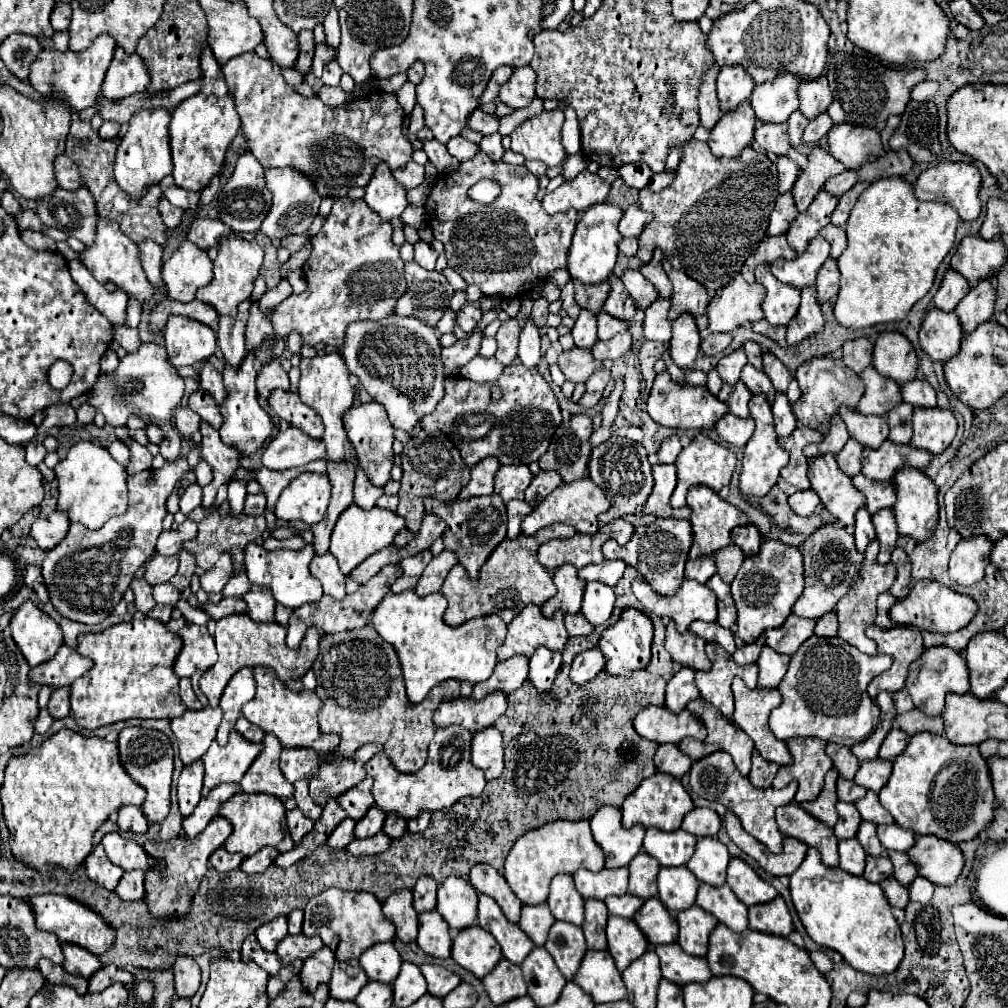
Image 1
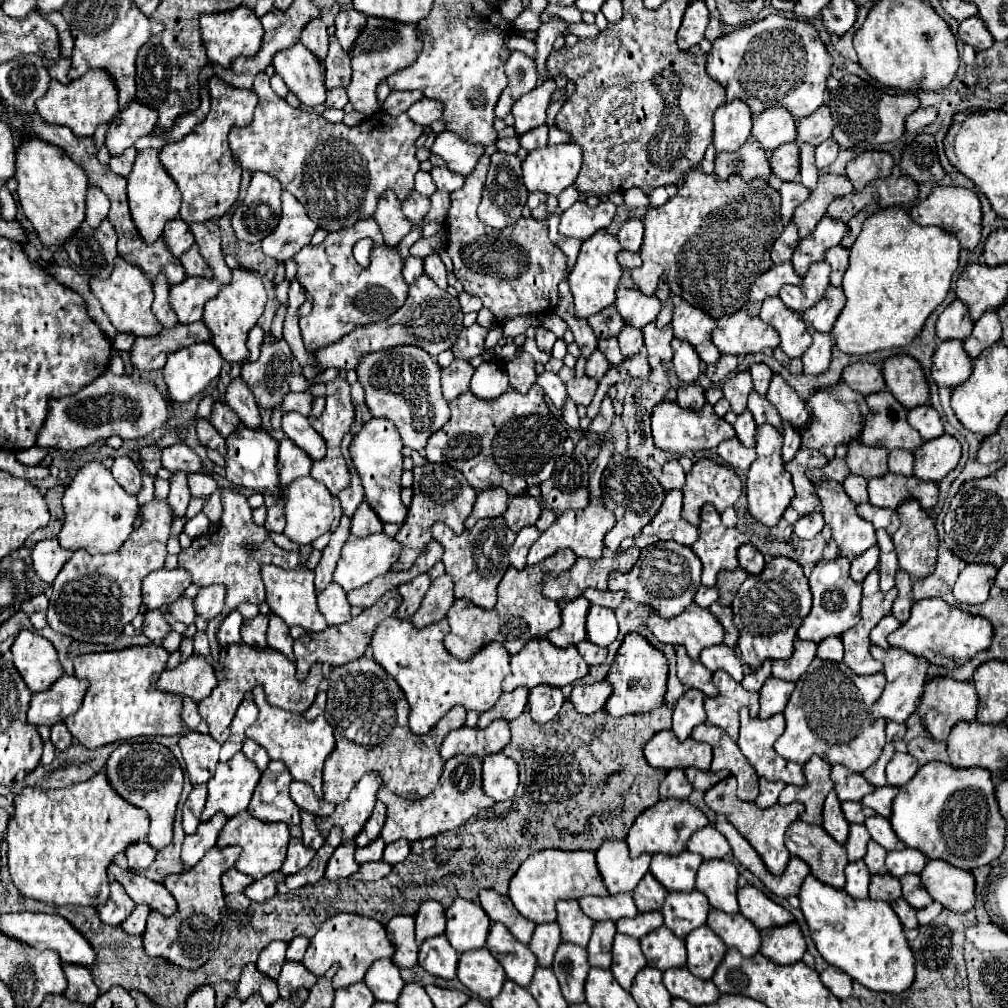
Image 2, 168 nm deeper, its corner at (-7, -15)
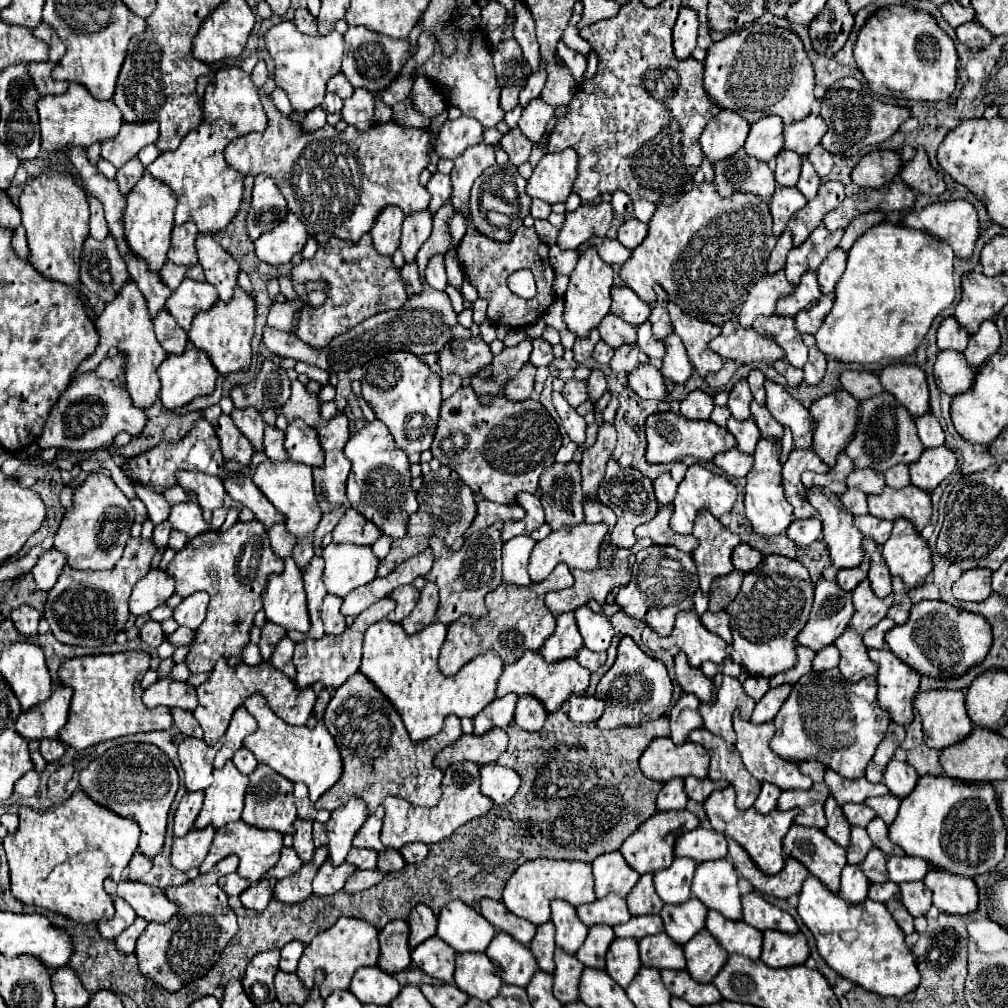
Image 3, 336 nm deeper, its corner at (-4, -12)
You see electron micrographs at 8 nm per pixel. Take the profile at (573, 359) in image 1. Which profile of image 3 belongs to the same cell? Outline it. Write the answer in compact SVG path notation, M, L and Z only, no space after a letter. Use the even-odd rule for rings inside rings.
M567 380L565 386L563 386L563 392L565 400L577 408L581 402L587 400L587 382L579 382L579 380Z

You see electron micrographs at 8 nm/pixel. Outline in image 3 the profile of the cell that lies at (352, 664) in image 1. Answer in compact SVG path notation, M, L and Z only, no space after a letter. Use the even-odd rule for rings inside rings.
M357 672L333 692L323 722L341 752L343 776L339 784L335 784L315 802L317 810L331 812L353 796L365 800L369 812L383 804L387 796L397 796L413 806L425 808L433 808L439 802L443 772L433 766L433 758L445 746L455 744L461 736L461 724L457 716L449 716L443 732L437 736L423 742L413 742L397 710L393 710L385 696L379 696L377 688L373 688L373 684L369 684L369 680Z

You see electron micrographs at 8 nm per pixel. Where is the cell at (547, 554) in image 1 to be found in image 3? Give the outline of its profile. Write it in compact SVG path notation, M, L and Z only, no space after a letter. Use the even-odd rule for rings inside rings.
M633 556L631 560L623 562L617 568L595 568L593 572L581 572L581 570L571 570L575 584L569 590L559 590L559 592L549 592L545 596L545 602L551 610L553 616L559 616L563 612L573 612L581 606L585 606L591 598L597 600L599 604L605 604L605 598L613 588L625 586L631 580L631 566L633 566Z

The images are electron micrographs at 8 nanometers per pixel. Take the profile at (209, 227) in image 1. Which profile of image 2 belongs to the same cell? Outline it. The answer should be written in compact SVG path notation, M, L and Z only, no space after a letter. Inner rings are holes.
M194 245L180 257L180 261L186 269L186 277L192 277L192 275L212 277L212 267L208 267L208 263L204 263L204 257L200 255L200 249L196 249Z

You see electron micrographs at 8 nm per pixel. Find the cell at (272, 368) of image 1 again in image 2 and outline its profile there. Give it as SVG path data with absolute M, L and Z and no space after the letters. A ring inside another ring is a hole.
M288 393L284 395L284 401L272 409L272 427L280 429L280 419L288 411L298 411L302 415L308 415L312 409L312 395L310 393Z

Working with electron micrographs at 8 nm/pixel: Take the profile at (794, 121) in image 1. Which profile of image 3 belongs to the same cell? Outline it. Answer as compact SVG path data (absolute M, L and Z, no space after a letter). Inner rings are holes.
M803 160L803 170L801 170L801 178L799 178L797 188L801 190L801 194L803 194L807 200L813 200L813 198L817 196L819 186L821 186L821 178L817 176L817 172L815 172L813 166L809 164L809 160Z

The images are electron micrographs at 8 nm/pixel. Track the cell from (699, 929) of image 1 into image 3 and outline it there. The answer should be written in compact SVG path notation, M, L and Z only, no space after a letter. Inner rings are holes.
M701 930L697 936L693 936L685 946L685 958L687 958L687 972L695 982L709 984L719 974L719 970L725 966L729 954L713 940L709 930Z

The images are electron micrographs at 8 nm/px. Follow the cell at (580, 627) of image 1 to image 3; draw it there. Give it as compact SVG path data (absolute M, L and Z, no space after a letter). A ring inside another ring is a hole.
M583 648L579 654L577 654L577 662L587 668L589 672L595 672L597 668L601 668L605 664L605 654L595 654L595 652L589 652L587 648Z

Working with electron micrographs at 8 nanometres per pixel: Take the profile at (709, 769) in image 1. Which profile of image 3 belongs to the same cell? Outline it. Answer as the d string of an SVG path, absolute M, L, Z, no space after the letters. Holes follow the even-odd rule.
M725 788L725 790L719 790L715 792L715 796L709 796L709 802L703 804L705 812L707 812L707 818L711 822L711 828L719 834L725 834L729 838L733 838L737 844L741 844L741 848L745 852L749 852L751 860L755 862L755 866L767 874L767 876L773 876L777 872L781 872L783 868L783 850L781 850L781 840L783 836L787 834L789 826L793 824L795 816L799 814L797 810L787 810L787 812L771 812L771 814L765 814L761 816L755 808L749 808L749 810L739 810L735 806L735 796L733 796L733 788Z

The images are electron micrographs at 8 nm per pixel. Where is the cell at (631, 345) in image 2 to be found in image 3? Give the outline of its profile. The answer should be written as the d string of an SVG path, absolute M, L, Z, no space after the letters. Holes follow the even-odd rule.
M621 346L615 350L615 356L609 362L611 372L615 372L619 378L625 378L633 370L637 370L639 360L637 360L639 348L637 346Z

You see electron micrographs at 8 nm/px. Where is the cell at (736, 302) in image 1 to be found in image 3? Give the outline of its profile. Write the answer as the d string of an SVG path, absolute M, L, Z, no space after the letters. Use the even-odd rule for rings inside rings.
M737 320L723 324L721 334L709 342L709 348L721 358L729 358L741 364L775 362L785 356L785 352L781 352L781 348L777 348L773 340L753 332L751 328L741 328Z

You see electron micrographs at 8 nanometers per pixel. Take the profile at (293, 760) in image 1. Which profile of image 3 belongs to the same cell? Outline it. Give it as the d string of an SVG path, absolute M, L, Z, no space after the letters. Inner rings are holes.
M295 784L295 806L297 806L297 816L303 820L317 820L317 822L327 822L329 820L329 812L325 810L317 810L311 800L309 800L309 792L303 784Z

